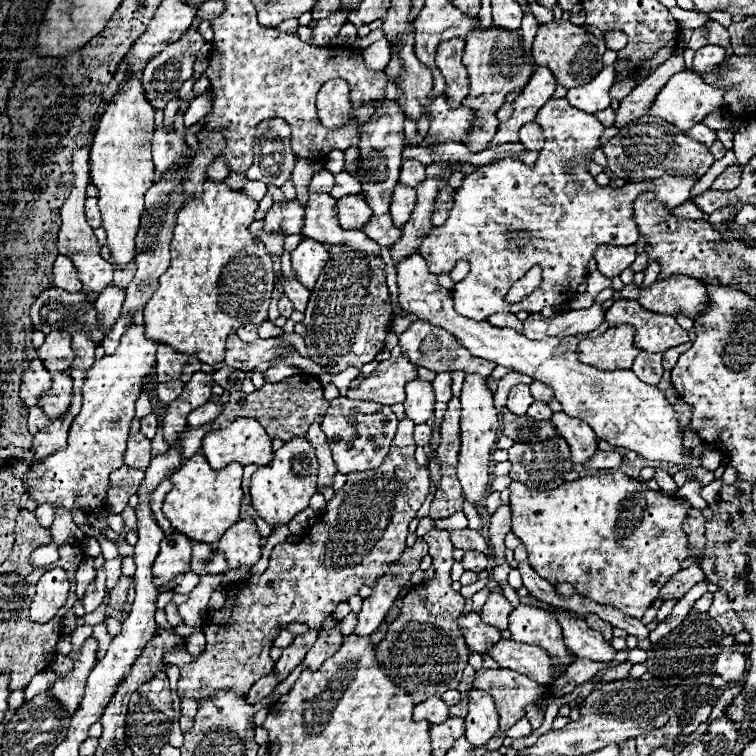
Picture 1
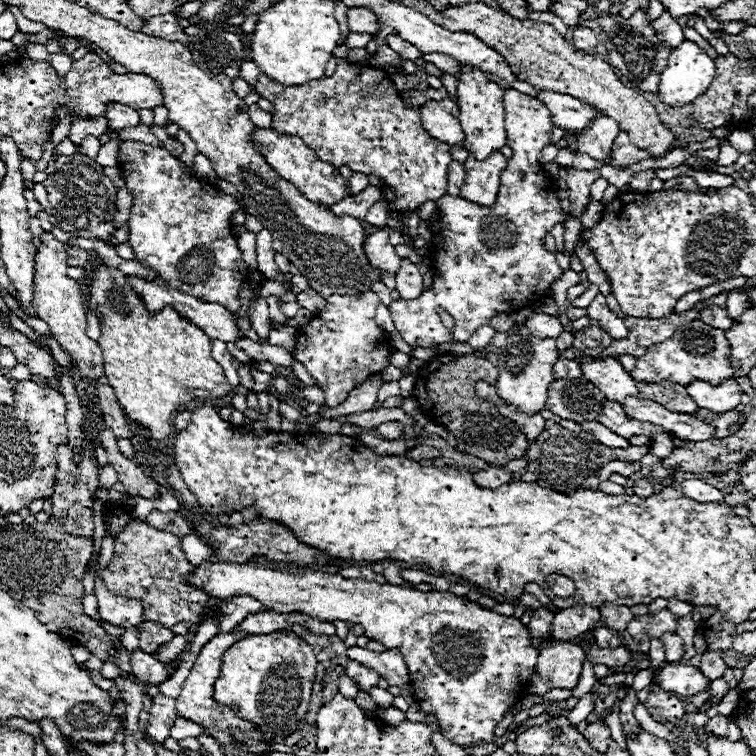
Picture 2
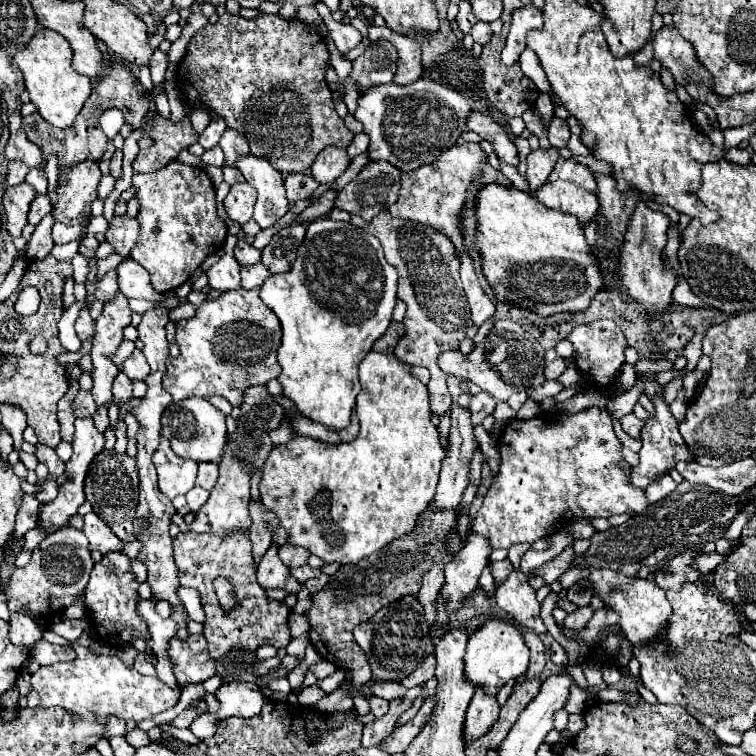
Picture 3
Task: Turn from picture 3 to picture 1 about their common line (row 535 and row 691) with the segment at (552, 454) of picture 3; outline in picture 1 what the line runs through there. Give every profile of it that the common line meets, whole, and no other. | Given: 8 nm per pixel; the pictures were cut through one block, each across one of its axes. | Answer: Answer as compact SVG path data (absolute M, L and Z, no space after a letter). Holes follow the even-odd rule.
M480 668L476 672L474 690L494 698L500 714L500 730L506 732L526 716L526 706L538 706L544 698L552 696L552 683L540 685L510 669Z

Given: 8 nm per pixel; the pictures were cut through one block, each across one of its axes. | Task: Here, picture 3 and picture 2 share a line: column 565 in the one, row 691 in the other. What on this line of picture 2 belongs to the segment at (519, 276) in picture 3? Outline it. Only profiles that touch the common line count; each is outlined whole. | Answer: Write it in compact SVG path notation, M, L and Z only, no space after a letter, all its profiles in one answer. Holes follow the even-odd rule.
M274 632L274 634L250 634L236 644L232 644L224 658L220 676L214 684L214 700L220 706L232 708L240 718L246 718L248 722L254 722L256 730L262 730L264 738L286 738L290 736L298 722L306 716L310 700L312 700L312 682L316 674L316 656L312 652L312 646L306 644L302 638L298 638L292 632Z

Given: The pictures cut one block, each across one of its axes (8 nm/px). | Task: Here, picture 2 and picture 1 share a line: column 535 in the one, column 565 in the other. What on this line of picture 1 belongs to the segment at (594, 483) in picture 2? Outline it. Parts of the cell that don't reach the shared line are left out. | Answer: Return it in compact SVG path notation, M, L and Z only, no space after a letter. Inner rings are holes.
M564 438L538 444L514 444L510 450L510 476L532 490L548 490L562 484L562 476L572 470L570 448Z

